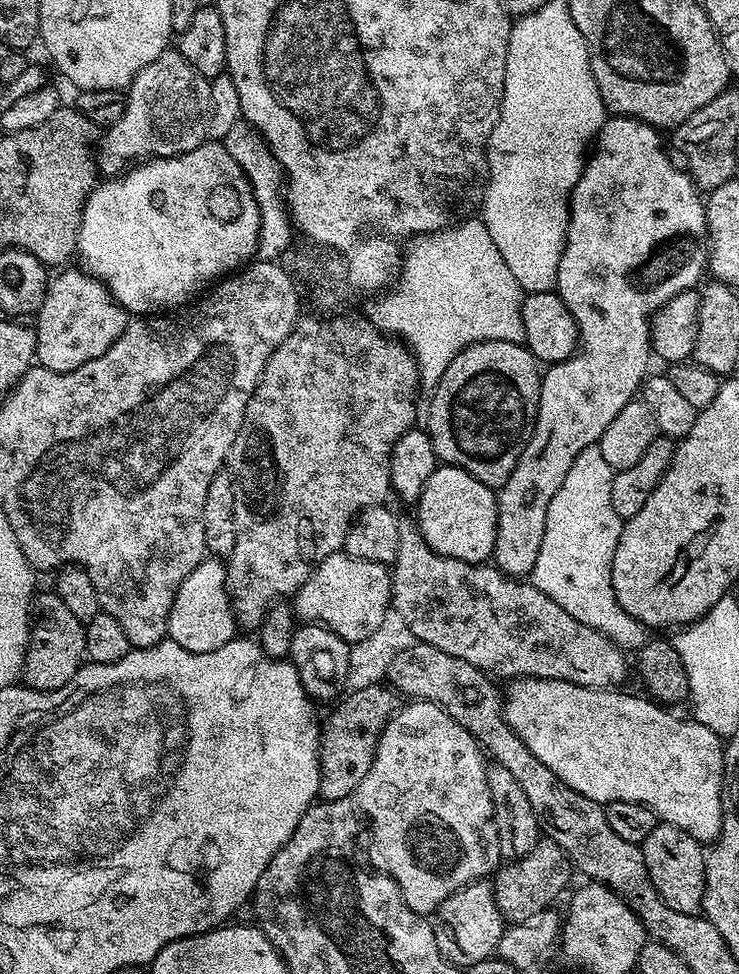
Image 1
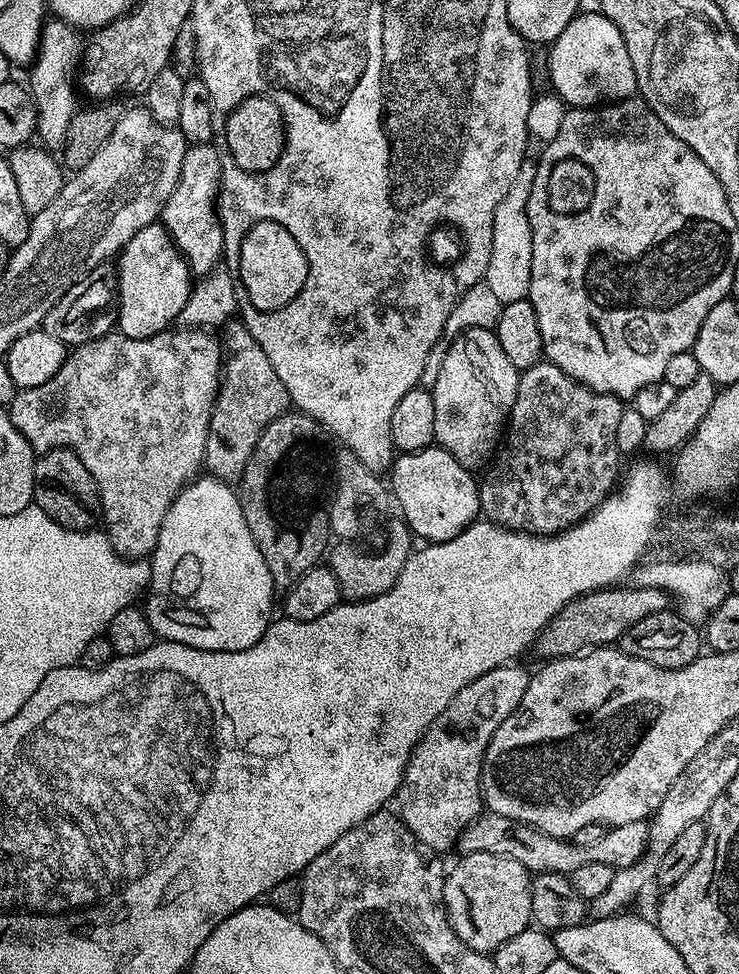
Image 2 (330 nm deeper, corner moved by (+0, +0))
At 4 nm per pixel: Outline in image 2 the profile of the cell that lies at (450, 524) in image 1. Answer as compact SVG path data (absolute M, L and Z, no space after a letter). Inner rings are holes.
M429 446L420 452L397 455L390 469L390 492L394 504L400 507L399 515L409 528L424 542L449 540L481 515L478 480L469 469L463 468L446 449Z

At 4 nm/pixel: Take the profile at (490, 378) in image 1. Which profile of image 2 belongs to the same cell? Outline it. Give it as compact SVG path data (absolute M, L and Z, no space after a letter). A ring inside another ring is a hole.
M468 328L461 336L453 338L430 390L434 398L435 443L446 449L463 468L483 469L501 443L519 381L520 372L514 362L506 358L502 346L498 346L493 329Z

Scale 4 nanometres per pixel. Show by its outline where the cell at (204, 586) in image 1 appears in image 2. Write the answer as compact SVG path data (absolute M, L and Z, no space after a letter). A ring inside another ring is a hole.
M211 474L201 475L199 478L187 484L176 495L170 510L164 515L164 521L158 534L156 549L153 550L150 563L152 566L152 582L147 593L146 611L148 621L160 640L173 640L186 646L194 646L198 650L210 650L211 652L237 652L254 646L262 638L262 634L268 629L274 619L272 613L272 592L274 585L270 578L270 570L266 570L266 558L262 558L262 550L258 550L258 542L254 542L254 534L250 534L250 526L246 526L246 518L242 514L242 506L237 489L233 485L225 484Z

